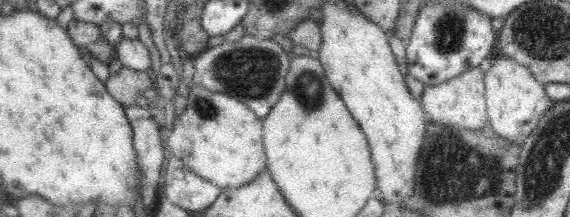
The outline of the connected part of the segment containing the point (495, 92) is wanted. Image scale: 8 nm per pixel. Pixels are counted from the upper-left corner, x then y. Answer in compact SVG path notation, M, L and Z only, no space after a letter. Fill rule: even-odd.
M493 55L490 68L484 74L485 114L491 129L510 144L521 146L554 102L546 96L544 85L511 58Z

